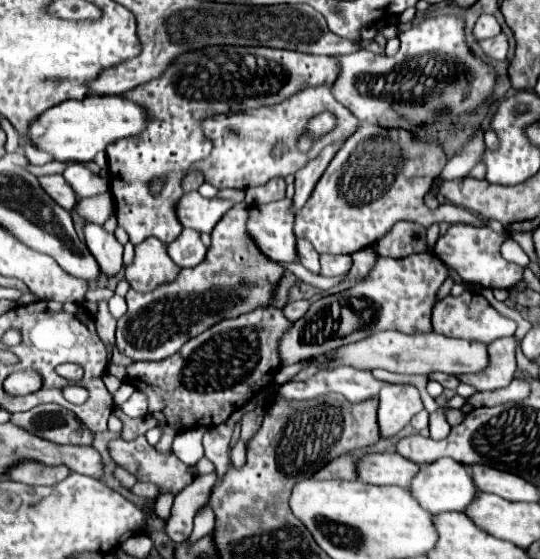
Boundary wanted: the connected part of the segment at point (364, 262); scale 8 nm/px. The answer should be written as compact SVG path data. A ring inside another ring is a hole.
M363 249L363 251L355 253L355 263L353 263L353 269L349 271L347 279L349 281L357 281L357 279L367 277L367 273L375 267L375 261L377 261L375 255L377 253L373 249Z

